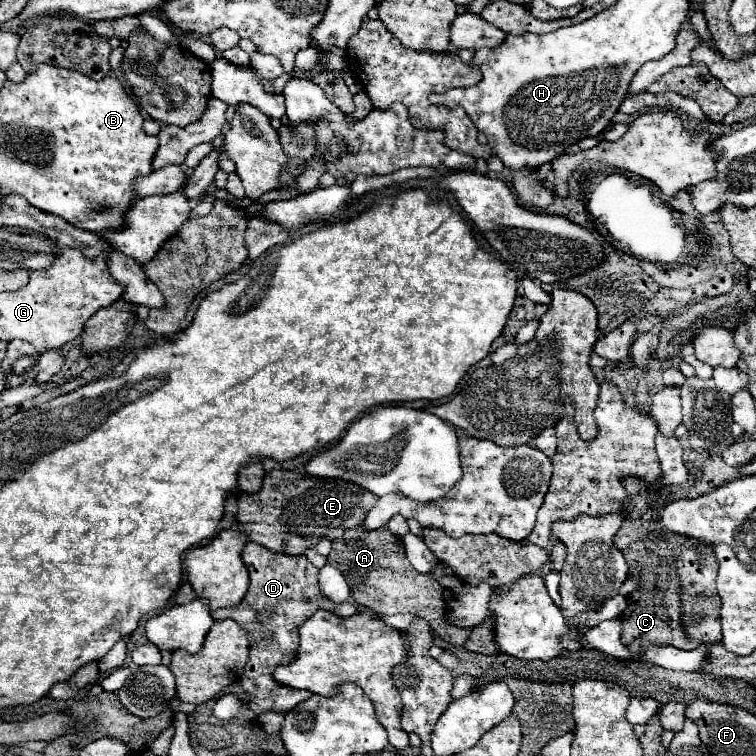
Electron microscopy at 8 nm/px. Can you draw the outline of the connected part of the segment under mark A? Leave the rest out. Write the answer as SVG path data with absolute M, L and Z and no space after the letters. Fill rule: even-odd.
M361 522L355 528L349 528L339 540L333 540L333 548L327 556L329 564L341 568L345 572L345 578L349 580L353 600L357 606L367 606L375 612L381 614L415 614L423 620L429 622L431 630L435 636L441 640L453 644L453 646L463 646L469 632L465 628L455 628L449 622L445 622L445 608L443 608L443 590L439 582L429 576L417 572L403 548L403 540L393 536L387 526L375 528L375 530L365 530L365 524Z

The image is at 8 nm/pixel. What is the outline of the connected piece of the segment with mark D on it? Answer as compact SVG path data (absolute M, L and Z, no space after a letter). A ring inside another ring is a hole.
M247 542L241 552L243 564L249 570L249 590L243 600L233 608L213 610L213 620L231 618L239 622L251 638L251 654L245 664L241 684L245 690L245 704L259 716L265 712L289 712L299 702L307 700L311 692L291 690L273 680L273 668L279 664L289 664L295 658L295 650L299 644L297 626L305 622L305 618L313 616L321 608L332 611L342 618L347 618L357 612L356 606L347 601L342 604L329 602L317 584L319 568L315 568L305 556L289 556L283 552L273 552L261 544Z

